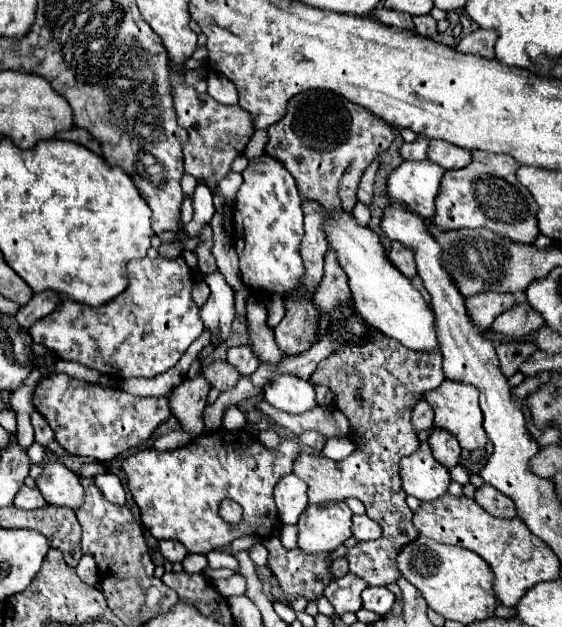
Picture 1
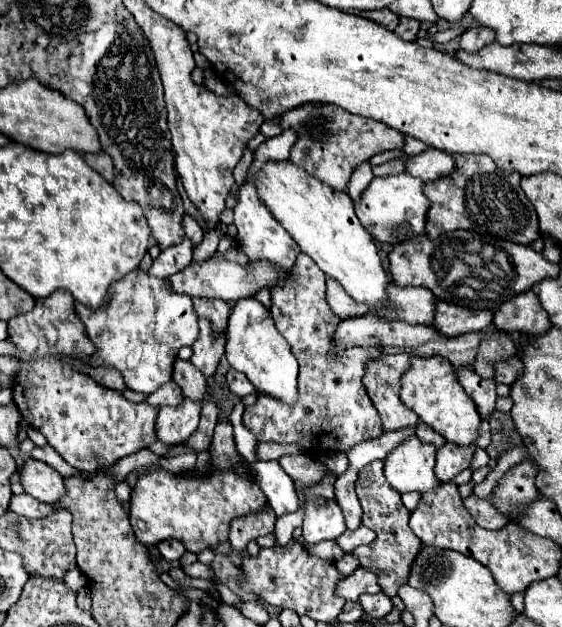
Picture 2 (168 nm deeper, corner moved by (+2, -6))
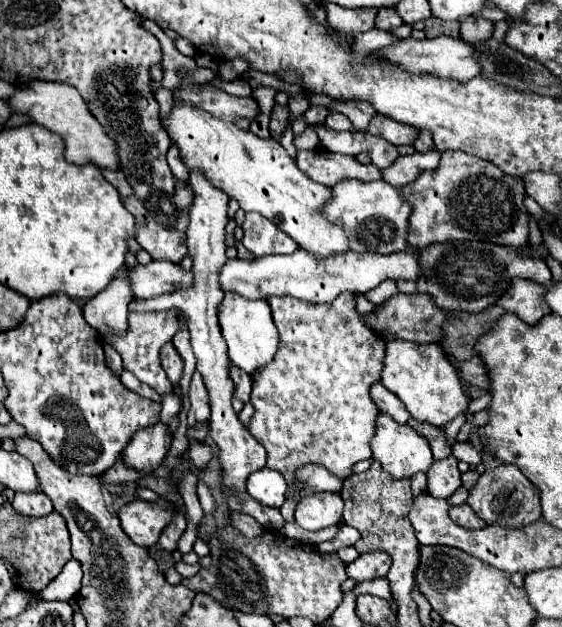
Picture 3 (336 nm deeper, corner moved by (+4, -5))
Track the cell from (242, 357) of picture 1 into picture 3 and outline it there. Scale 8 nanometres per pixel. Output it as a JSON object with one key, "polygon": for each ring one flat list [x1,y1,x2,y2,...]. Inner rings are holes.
{"polygon":[[230,367,230,379,234,383,234,397,238,397,242,403,250,401,250,391,252,391,252,377,244,375,238,367]]}

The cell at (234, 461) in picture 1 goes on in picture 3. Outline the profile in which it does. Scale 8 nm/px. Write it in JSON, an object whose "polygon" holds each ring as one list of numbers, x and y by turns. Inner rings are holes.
{"polygon":[[158,495,156,501,136,499,118,509,120,523,124,525,124,533,136,543,150,547,158,543,160,533,172,521,178,507,164,495]]}

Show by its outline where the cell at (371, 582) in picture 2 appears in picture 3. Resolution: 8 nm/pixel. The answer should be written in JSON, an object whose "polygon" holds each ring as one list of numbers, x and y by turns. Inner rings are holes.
{"polygon":[[374,551,374,555,360,555,354,563,346,565,346,573,356,583,374,581,378,577,386,577,390,569,390,559,382,551]]}

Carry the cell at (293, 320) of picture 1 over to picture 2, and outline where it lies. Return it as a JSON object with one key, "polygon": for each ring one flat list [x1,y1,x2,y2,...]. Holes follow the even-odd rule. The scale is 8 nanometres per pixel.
{"polygon":[[300,254,292,274,294,280,290,280,290,284,284,282,270,292,270,312,276,328,288,340,292,354,300,364,298,404,294,404,294,408,286,408,282,400,270,400,270,396,258,394,256,404,244,410,242,424,256,436,256,440,298,444,306,454,346,454,356,442,360,444,364,440,378,438,384,432,380,416,362,386,366,364,370,360,378,360,382,352,368,346,336,350,332,338,342,318,334,316,326,304,324,272,314,264,314,260,310,260,310,256]]}

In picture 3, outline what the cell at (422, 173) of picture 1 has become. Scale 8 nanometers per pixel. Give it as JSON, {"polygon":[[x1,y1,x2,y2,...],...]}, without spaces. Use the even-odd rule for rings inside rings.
{"polygon":[[348,179,332,187,332,193,336,195,336,199,332,199,332,203,324,207,324,211,328,211,328,219,332,219,332,223,344,227,352,243,352,249,356,253,374,251,374,253,390,255,390,253,406,251,410,247,408,245,408,231,410,231,408,221,410,221,412,205,402,195,400,187,394,187,386,183,384,179,372,181,372,183]]}

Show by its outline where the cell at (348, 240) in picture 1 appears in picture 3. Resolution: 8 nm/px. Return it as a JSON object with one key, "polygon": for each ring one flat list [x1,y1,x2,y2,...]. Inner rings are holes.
{"polygon":[[174,101,174,109,162,125,180,147,188,171,204,171,212,185,236,199,244,211,256,211,276,223,300,245,300,249,316,259,328,259,350,251,344,229,330,223,322,213,324,205,334,197,332,189,302,173,296,159,290,157,280,143,274,139,260,139,250,131,238,129,234,123,224,123,190,103,178,101]]}

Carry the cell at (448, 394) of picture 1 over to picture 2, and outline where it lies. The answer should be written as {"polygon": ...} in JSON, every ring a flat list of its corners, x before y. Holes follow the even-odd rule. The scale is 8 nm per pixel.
{"polygon":[[412,356,410,368,402,376,400,398,410,410,414,410,420,416,422,422,426,422,436,432,440,432,448,442,468,446,476,440,478,424,482,418,476,410,474,400,470,400,470,396,466,396,464,388,458,384,454,366,446,358,442,358,442,356,432,356,432,358]]}

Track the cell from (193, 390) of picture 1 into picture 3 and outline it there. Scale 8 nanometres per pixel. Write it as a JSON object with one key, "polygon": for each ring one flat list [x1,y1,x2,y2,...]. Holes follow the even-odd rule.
{"polygon":[[156,423,152,427,140,429,132,437,132,443,124,449,122,459,132,469,154,473,170,449,172,437,174,433,164,423]]}

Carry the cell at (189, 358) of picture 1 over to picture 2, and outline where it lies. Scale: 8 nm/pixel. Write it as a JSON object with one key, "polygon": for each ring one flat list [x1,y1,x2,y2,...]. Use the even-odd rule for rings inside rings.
{"polygon":[[170,380,162,388,158,388,156,392,152,392,146,402,148,404,154,404,154,406,178,406,182,400,184,400,182,390,178,388,178,384,174,384]]}

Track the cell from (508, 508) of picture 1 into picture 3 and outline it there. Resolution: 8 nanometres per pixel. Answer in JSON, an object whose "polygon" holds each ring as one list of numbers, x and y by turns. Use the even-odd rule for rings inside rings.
{"polygon":[[468,503,462,505,454,505,450,507,450,517,454,523,466,527,466,529,482,529,486,525,486,521,482,521,472,507,468,507]]}

